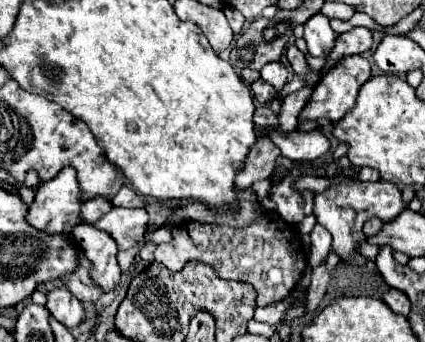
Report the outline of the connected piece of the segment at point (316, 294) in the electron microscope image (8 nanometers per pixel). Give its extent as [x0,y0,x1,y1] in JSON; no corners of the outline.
[307,248,339,312]

